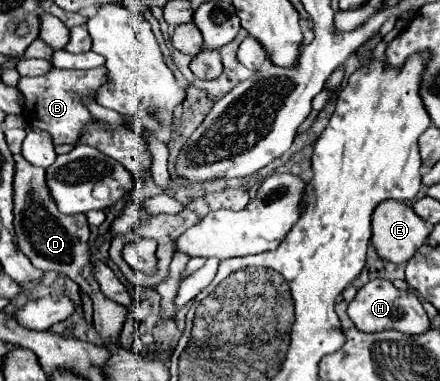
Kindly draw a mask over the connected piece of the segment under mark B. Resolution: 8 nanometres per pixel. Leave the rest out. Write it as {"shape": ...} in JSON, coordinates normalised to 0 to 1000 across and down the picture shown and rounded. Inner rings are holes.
{"shape":[[[118,181],[114,192],[95,202],[50,202],[41,218],[41,239],[55,249],[55,312],[59,323],[109,344],[118,354],[123,381],[173,381],[182,370],[182,354],[191,349],[191,333],[200,323],[223,323],[223,312],[209,307],[200,291],[191,255],[218,255],[218,239],[232,228],[232,218],[245,213],[245,192],[232,181],[205,181],[205,186],[141,186]]]}

